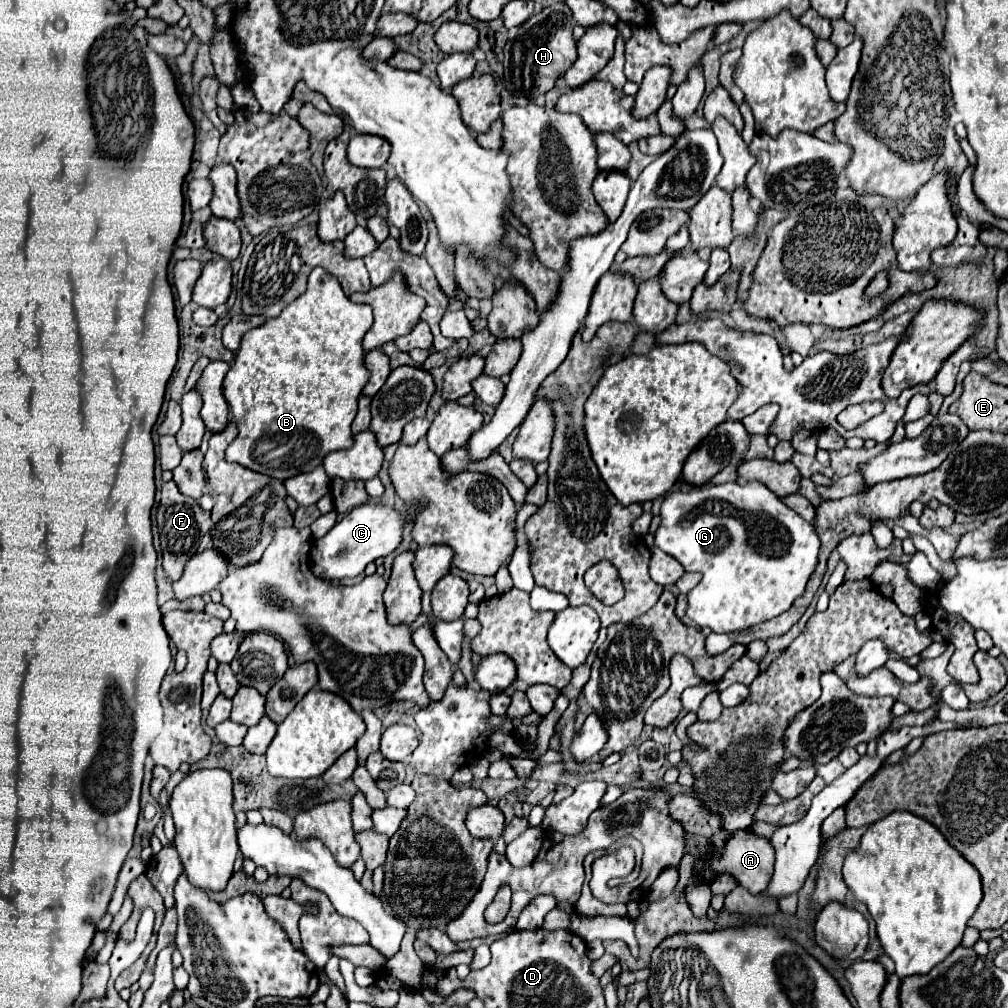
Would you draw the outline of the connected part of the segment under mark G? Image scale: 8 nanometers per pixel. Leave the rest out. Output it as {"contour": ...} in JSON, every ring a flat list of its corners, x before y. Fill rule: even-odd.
{"contour":[[732,481,732,483,722,483,722,485,700,485,700,487,694,487,690,491,672,491,666,495,664,503,662,503,662,509,660,509,660,527,658,531,654,533,654,545,660,547,664,553,672,555,676,561,680,561,680,565,686,569,686,571,698,571,702,575,700,583,688,593,688,611,686,615,698,623,700,627,708,625,714,633,734,633,734,631,744,631,744,629,750,629,758,623,764,623,764,621,770,621,774,617,778,617,780,613,788,611,792,607,792,603,804,593,804,587,806,587,806,581,810,579,814,567,816,567,816,561,818,561,818,551,820,551,820,539,816,537,816,531,812,527,812,523,804,521,798,513,794,513,792,509,788,509,766,485,760,485,758,481,744,481,744,483,738,483,738,481]]}

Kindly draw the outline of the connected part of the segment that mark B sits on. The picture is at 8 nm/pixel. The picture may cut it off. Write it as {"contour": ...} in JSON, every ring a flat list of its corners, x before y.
{"contour":[[322,267,312,269,306,293,292,301,278,317,248,331,240,341,234,363,222,385,224,399,230,407,230,419,238,427,236,441,226,449,226,461,274,479,288,479,312,471,330,451,352,447,350,425,356,417,362,387,370,379,362,351,362,337,370,327,370,305,352,303,334,275,326,273]]}

